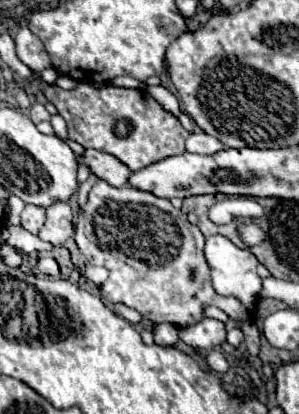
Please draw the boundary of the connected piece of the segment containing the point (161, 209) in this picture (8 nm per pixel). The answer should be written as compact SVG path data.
M99 180L89 192L83 214L93 218L97 234L99 258L93 256L91 264L111 270L111 278L101 284L101 296L109 304L121 302L135 308L145 320L155 324L169 322L177 328L201 322L205 306L217 306L239 322L249 318L237 298L219 296L213 290L203 256L203 236L195 232L187 216L175 210L169 200L137 188L113 188L105 180Z

